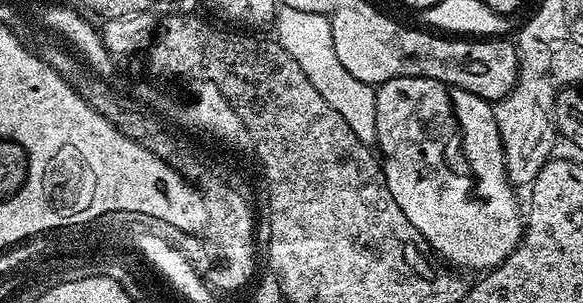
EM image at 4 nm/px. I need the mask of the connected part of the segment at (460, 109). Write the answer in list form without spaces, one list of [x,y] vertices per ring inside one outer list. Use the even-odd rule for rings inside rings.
[[[424,76],[393,78],[378,85],[375,94],[376,141],[383,159],[383,173],[389,194],[393,194],[405,218],[417,226],[432,253],[439,258],[444,256],[448,260],[444,261],[456,269],[468,268],[474,274],[483,274],[504,264],[523,238],[525,216],[521,204],[519,208],[515,201],[516,189],[508,180],[492,101]]]

